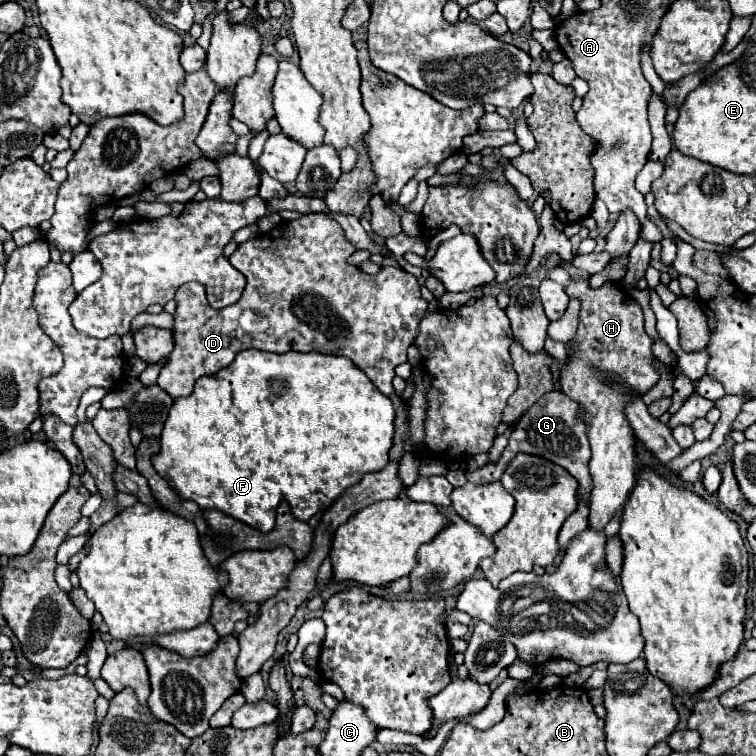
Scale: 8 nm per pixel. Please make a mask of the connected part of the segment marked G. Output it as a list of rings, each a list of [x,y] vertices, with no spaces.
[[[549,391],[545,393],[517,423],[515,429],[509,437],[509,443],[499,459],[497,465],[483,465],[475,471],[467,471],[465,477],[469,483],[473,485],[489,485],[501,479],[501,471],[503,467],[507,467],[507,463],[517,455],[517,453],[531,453],[531,455],[539,455],[545,457],[557,465],[561,465],[563,469],[567,469],[579,483],[577,487],[577,499],[585,501],[589,505],[589,497],[591,497],[591,489],[593,489],[593,481],[591,481],[591,473],[589,473],[589,459],[591,459],[591,449],[589,449],[589,441],[587,441],[587,433],[585,433],[585,419],[583,419],[583,409],[577,401],[573,401],[571,397],[567,397],[563,391]]]

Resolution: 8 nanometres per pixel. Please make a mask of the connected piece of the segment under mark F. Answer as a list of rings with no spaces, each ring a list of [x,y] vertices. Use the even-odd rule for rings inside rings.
[[[245,349],[241,351],[235,361],[221,369],[219,373],[211,377],[201,377],[195,383],[195,391],[189,397],[177,399],[169,411],[167,425],[163,427],[163,437],[161,437],[161,451],[153,457],[153,467],[155,471],[179,493],[183,499],[195,501],[201,509],[219,509],[255,529],[261,529],[263,533],[271,531],[275,525],[275,513],[281,501],[287,501],[291,507],[291,513],[301,519],[309,521],[315,513],[323,511],[333,503],[333,499],[343,493],[347,487],[355,485],[361,481],[361,477],[369,471],[379,471],[389,463],[389,449],[393,445],[393,419],[395,419],[395,409],[389,397],[381,395],[375,385],[369,381],[369,377],[355,367],[347,357],[337,357],[337,355],[325,355],[319,351],[309,351],[309,353],[299,353],[299,351],[287,351],[283,355],[279,353],[267,353],[259,349]]]

